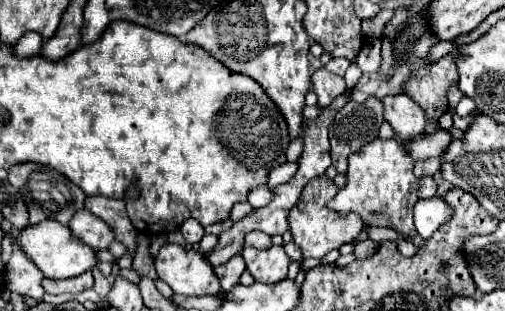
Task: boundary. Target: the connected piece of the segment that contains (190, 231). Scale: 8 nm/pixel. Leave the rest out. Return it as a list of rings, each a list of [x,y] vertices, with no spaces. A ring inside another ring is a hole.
[[[187,220],[187,222],[183,222],[183,226],[181,226],[179,230],[181,230],[183,238],[187,240],[187,244],[199,244],[199,240],[201,240],[203,234],[205,234],[203,226],[201,226],[199,222],[195,222],[195,220]]]

